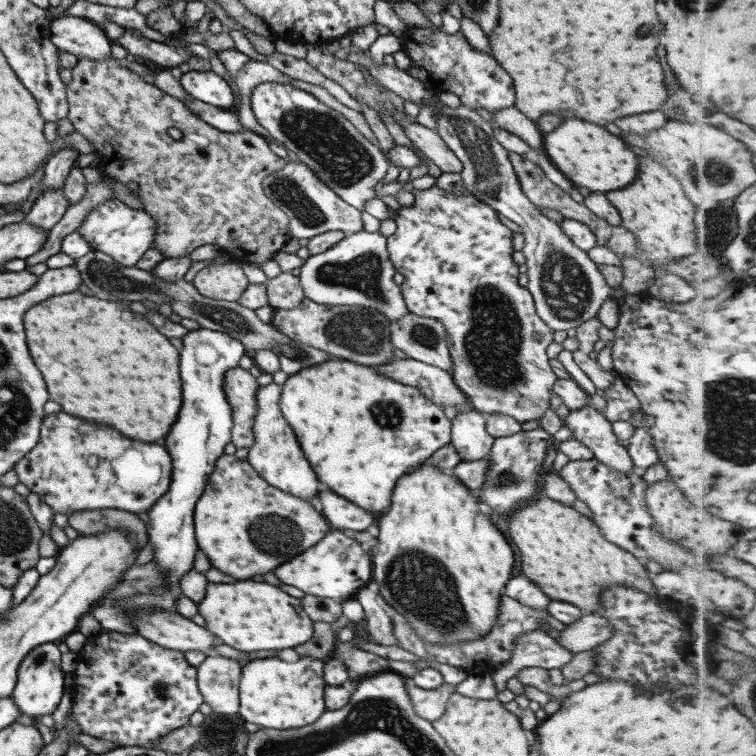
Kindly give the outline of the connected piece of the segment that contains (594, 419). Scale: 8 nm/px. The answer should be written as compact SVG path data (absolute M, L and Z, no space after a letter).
M592 406L569 411L563 418L562 426L571 431L573 439L592 452L597 462L627 474L634 471L626 447L618 443L605 415L597 412Z

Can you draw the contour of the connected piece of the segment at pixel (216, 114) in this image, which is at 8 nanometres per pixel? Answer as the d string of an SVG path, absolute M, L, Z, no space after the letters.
M189 97L189 101L183 104L193 113L196 114L203 122L209 124L213 128L221 132L241 132L242 126L237 119L237 107L222 109L219 107L205 104L193 97Z

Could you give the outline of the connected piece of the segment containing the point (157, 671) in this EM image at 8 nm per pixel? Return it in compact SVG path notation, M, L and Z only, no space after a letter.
M100 631L89 636L77 651L78 664L71 689L72 715L80 732L90 737L117 743L119 747L151 747L170 730L187 724L189 716L202 703L196 685L196 670L185 660L184 653L169 650L145 640L137 634Z

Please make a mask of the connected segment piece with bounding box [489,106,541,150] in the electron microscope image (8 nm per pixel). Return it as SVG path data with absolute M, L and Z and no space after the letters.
M508 106L507 108L491 110L489 113L496 122L493 126L514 134L517 138L523 140L527 146L539 150L541 134L537 132L535 124L531 120L527 120L517 108Z

